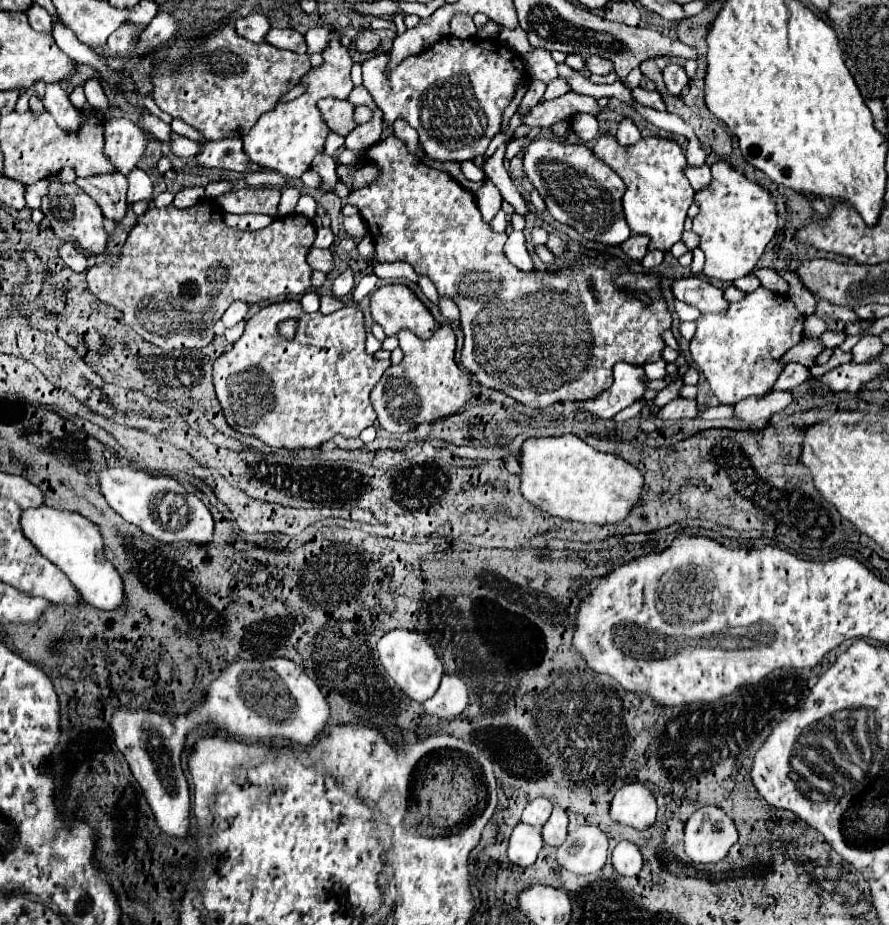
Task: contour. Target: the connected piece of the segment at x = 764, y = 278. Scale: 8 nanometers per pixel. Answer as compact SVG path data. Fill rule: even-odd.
M755 268L751 274L757 276L761 280L761 286L769 288L771 292L777 292L777 294L785 296L787 290L789 290L789 284L777 272L773 272L771 268Z

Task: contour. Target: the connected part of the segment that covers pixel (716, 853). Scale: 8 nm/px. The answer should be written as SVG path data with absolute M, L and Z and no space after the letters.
M699 808L685 824L685 852L695 862L719 862L735 842L737 828L721 808Z

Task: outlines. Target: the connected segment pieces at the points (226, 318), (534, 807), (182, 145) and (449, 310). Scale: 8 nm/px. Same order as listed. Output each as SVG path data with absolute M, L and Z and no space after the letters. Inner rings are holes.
M233 302L229 308L227 308L227 312L223 314L223 324L225 324L225 328L231 328L231 326L235 326L237 322L241 322L245 316L247 316L247 310L249 310L249 306L245 304L245 302Z
M537 798L537 800L529 802L527 808L523 810L523 822L541 830L543 824L549 820L551 810L553 810L553 804L547 798Z
M179 134L171 136L171 150L177 156L197 156L201 154L201 146L189 138L183 138Z
M441 298L441 300L439 300L439 308L441 308L441 314L443 314L447 320L459 322L459 310L457 310L457 306L453 306L447 298Z

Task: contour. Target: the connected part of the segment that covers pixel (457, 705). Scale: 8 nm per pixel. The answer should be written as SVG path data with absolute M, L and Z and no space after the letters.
M449 676L441 680L441 686L433 698L429 698L423 706L425 712L439 718L455 718L459 716L469 702L469 688L463 678Z

